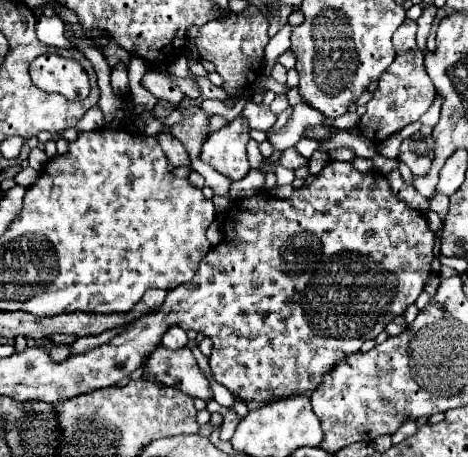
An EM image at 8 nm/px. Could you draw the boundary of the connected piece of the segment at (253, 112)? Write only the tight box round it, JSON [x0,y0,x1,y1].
[240,101,276,131]

